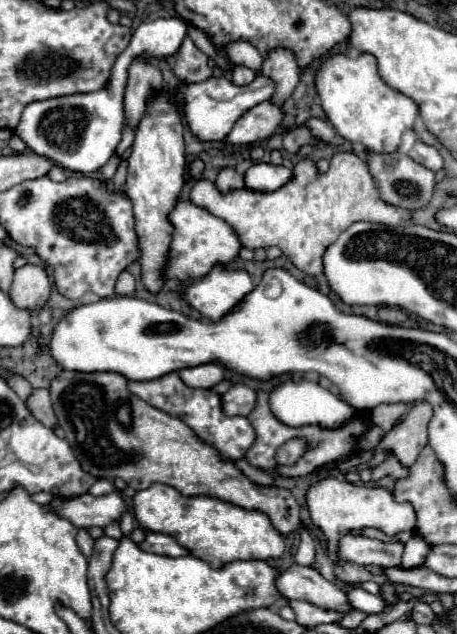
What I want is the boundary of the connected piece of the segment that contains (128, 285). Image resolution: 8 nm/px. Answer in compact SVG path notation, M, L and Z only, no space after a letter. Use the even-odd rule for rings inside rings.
M126 270L118 276L118 282L116 282L116 294L118 296L130 296L134 292L134 278L132 274L128 274Z

